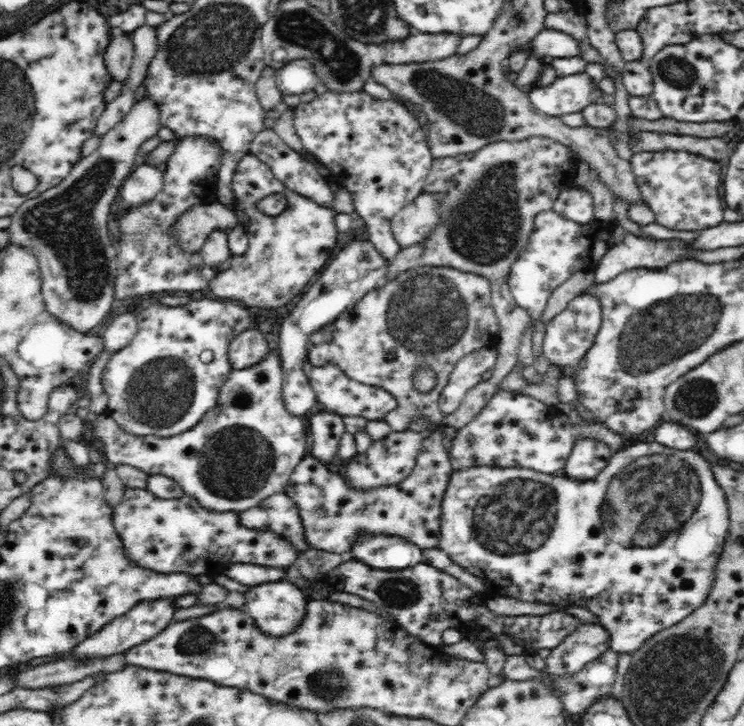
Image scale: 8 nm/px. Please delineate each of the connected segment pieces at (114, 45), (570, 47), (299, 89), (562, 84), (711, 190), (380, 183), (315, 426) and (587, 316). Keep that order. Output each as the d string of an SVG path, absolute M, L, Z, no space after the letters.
M117 32L104 52L104 62L112 80L124 81L128 78L133 58L134 44L131 37Z
M542 30L529 44L528 51L540 53L547 60L553 58L572 58L580 56L580 44L564 32L556 30Z
M305 58L292 59L276 69L276 84L282 95L304 94L314 90L318 83L318 73Z
M578 72L573 75L564 75L558 77L550 86L530 87L527 95L530 103L540 112L550 116L561 117L563 114L572 114L572 112L582 112L590 104L595 104L603 93L588 73Z
M686 150L634 151L631 169L644 202L655 214L655 222L668 230L706 230L724 222L720 198L720 166L704 155Z
M326 91L312 102L301 102L293 108L293 123L303 147L320 166L330 170L329 177L352 197L354 211L367 224L369 241L384 260L391 262L400 252L389 220L412 200L422 194L425 178L430 172L434 157L428 150L427 138L418 120L396 100L380 100L366 91L337 92Z
M318 408L318 414L310 414L309 432L312 435L312 455L331 466L338 458L340 438L345 434L343 417L328 410Z
M576 296L568 302L568 306L553 316L545 326L543 336L543 355L551 362L560 367L563 374L574 372L580 359L586 351L595 344L595 338L602 325L602 306L599 298L590 296Z

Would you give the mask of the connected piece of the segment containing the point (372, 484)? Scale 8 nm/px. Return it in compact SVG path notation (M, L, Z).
M414 430L393 431L386 438L374 441L366 452L352 457L350 463L342 467L342 473L352 487L362 491L400 483L411 476L416 467L425 436Z

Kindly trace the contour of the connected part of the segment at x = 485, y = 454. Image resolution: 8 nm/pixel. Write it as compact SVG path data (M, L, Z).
M497 390L488 404L476 414L466 426L456 431L452 440L449 458L453 471L471 469L480 466L524 467L542 474L558 474L562 472L576 442L580 438L592 438L613 452L619 451L626 444L626 438L616 434L608 426L597 421L580 419L575 423L564 423L562 418L548 414L548 406L541 401L520 392Z

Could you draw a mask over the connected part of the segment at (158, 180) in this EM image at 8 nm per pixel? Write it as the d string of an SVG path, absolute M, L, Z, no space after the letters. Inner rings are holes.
M139 162L130 176L122 182L118 195L118 206L122 209L150 202L163 187L163 172L155 166Z

